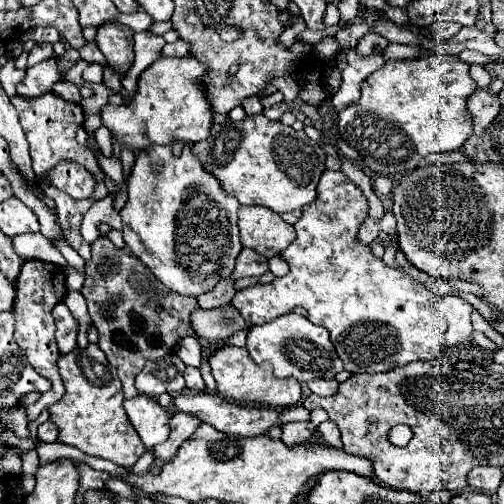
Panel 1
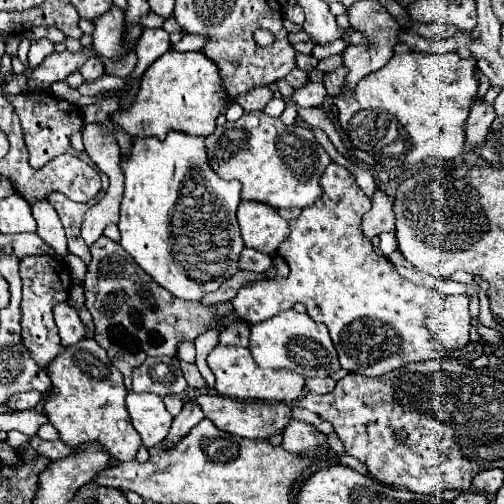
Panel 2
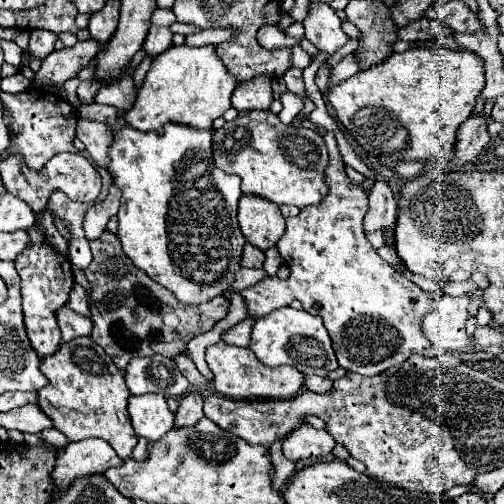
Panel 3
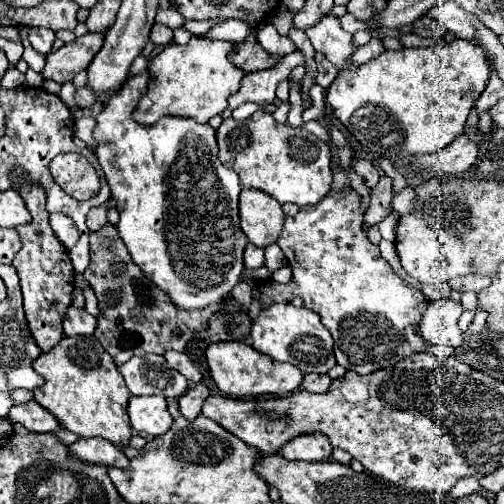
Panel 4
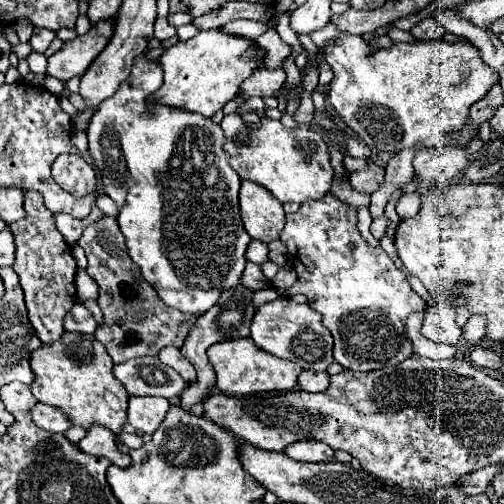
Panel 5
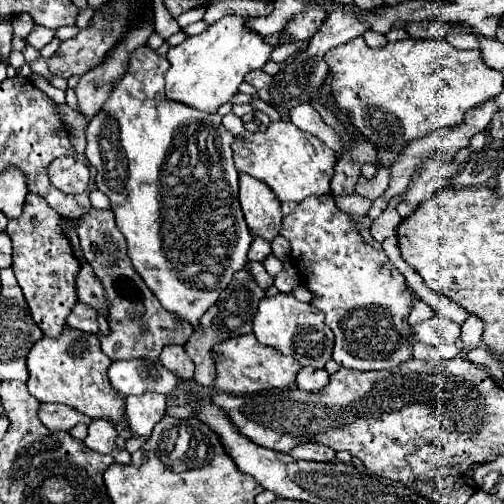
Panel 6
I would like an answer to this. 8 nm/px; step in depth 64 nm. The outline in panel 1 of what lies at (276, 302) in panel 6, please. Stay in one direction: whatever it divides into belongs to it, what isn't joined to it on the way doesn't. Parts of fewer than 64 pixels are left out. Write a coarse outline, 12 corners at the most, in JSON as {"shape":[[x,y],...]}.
{"shape":[[294,312],[252,326],[256,364],[300,384],[344,370],[328,330]]}

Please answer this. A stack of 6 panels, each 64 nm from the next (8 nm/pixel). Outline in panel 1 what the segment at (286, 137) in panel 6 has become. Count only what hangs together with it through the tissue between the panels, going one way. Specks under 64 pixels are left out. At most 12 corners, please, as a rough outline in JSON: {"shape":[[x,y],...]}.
{"shape":[[262,114],[212,124],[192,152],[242,206],[316,200],[326,160]]}

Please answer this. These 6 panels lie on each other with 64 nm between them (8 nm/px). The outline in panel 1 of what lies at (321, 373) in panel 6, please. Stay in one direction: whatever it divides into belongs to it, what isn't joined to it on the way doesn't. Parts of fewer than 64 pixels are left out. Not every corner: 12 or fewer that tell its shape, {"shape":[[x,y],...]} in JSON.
{"shape":[[312,380],[308,388],[318,396],[332,396],[338,390],[336,380]]}

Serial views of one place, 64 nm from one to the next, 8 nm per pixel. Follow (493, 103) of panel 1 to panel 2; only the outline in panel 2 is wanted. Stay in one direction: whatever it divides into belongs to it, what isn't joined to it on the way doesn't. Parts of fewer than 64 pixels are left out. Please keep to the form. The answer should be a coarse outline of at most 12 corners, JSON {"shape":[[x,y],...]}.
{"shape":[[474,98],[466,122],[466,150],[484,142],[494,106]]}

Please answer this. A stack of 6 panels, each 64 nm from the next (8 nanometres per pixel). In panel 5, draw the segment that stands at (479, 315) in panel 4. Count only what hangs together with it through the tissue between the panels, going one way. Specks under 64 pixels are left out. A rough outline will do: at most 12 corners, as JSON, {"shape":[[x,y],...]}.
{"shape":[[470,316],[464,338],[476,342],[484,336],[484,316]]}

